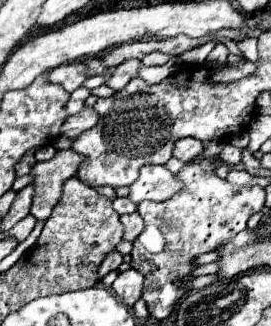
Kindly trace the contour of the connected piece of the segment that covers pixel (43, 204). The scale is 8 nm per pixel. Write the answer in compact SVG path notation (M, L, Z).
M58 150L52 160L38 162L32 168L36 194L34 194L30 214L36 220L46 222L50 218L52 208L62 198L62 184L78 172L78 166L84 160L86 160L86 156L78 154L74 150Z

